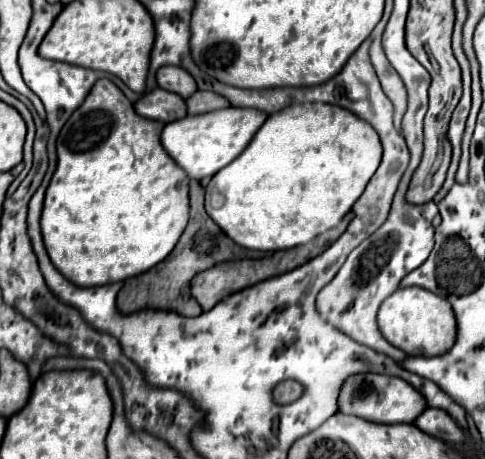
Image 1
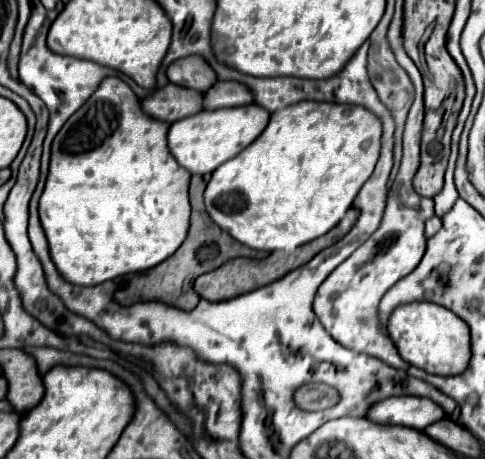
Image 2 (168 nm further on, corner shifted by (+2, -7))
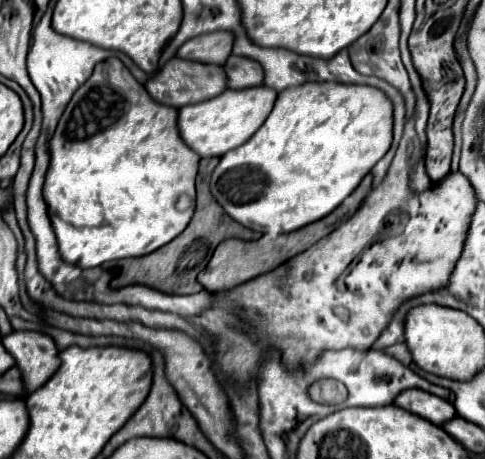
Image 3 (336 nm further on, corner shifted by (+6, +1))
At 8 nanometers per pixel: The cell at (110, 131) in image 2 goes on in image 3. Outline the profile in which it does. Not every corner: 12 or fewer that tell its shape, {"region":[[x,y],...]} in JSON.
{"region":[[117,56],[73,94],[43,188],[65,262],[187,228],[199,154]]}

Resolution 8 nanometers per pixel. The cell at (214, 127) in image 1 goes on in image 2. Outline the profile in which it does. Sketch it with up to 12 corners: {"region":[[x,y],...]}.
{"region":[[257,104],[173,122],[167,144],[205,176],[267,126]]}

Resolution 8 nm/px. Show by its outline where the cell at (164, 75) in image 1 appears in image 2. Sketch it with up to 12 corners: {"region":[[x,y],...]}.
{"region":[[201,56],[175,60],[167,68],[171,84],[205,92],[215,72]]}

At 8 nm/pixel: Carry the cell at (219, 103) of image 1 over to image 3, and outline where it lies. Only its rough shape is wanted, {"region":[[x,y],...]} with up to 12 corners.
{"region":[[231,54],[225,62],[229,88],[263,84],[263,66]]}

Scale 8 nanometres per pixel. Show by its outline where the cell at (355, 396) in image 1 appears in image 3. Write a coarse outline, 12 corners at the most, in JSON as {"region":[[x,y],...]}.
{"region":[[405,390],[395,404],[441,426],[453,404],[423,390]]}

